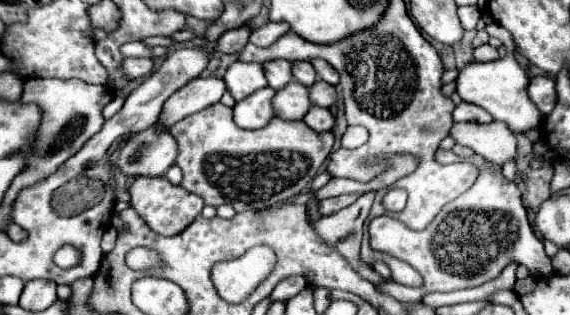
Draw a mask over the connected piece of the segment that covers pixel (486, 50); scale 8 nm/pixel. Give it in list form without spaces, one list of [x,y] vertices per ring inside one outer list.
[[[480,45],[474,49],[474,59],[476,61],[494,61],[498,57],[498,51],[490,45]]]

